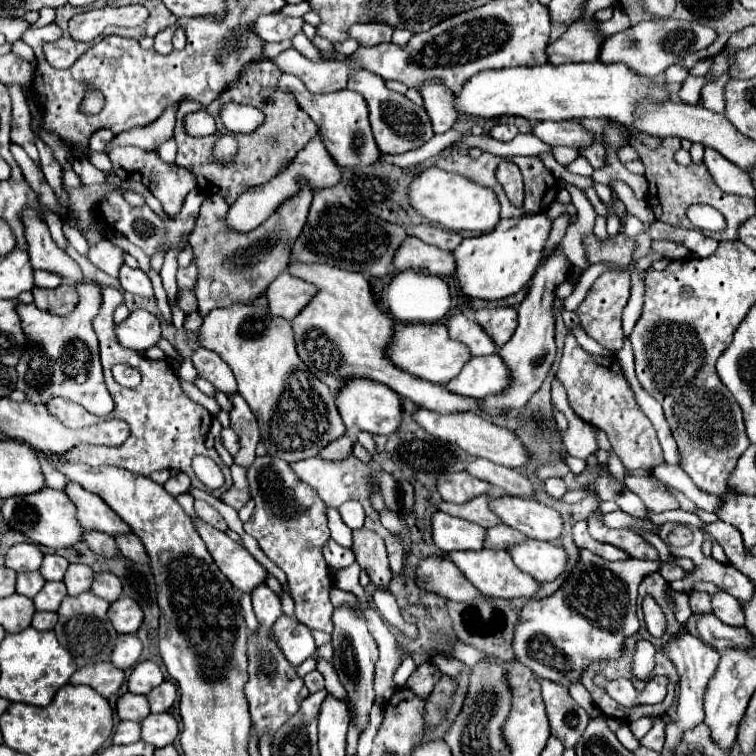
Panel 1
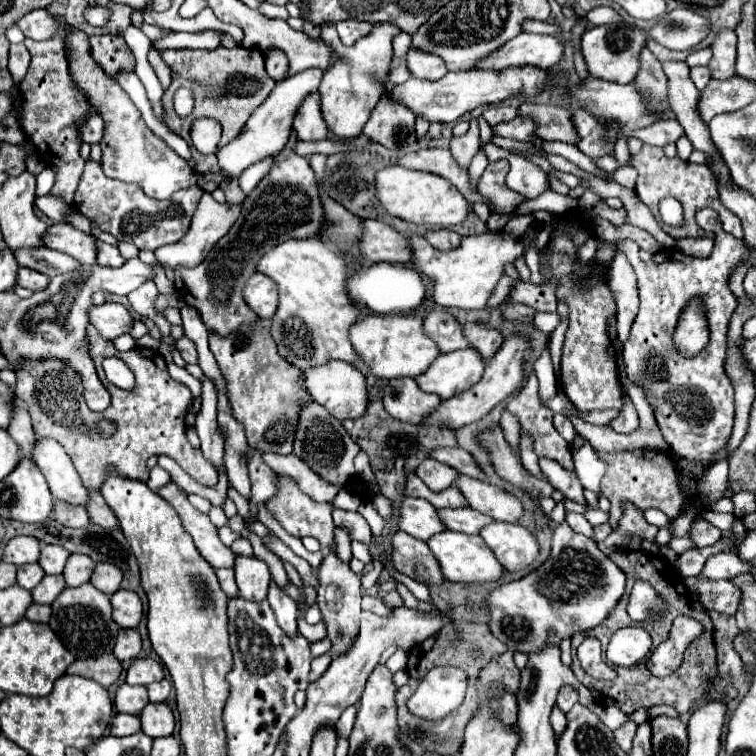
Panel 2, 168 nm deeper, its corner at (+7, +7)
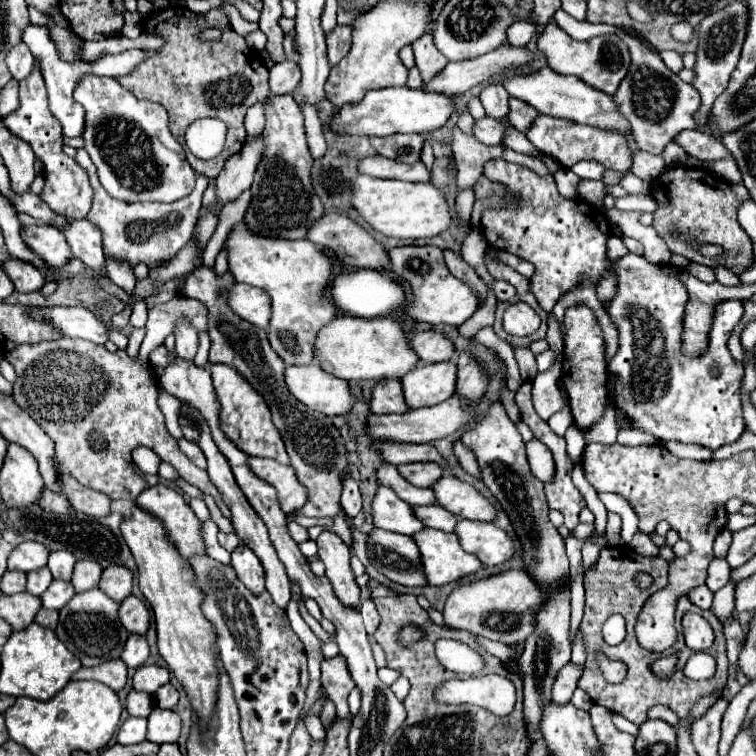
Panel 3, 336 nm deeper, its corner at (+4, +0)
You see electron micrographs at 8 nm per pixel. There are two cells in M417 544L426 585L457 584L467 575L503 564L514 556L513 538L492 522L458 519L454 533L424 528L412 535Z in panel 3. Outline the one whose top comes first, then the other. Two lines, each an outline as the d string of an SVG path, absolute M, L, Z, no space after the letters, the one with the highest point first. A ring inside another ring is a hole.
M458 519L454 529L465 552L477 557L484 567L495 567L514 556L513 538L492 522Z
M424 528L412 535L414 544L417 544L418 555L420 555L423 575L426 578L426 585L440 587L449 583L457 584L467 575L485 570L482 562L477 557L465 552L458 543L454 533L447 533L433 528Z

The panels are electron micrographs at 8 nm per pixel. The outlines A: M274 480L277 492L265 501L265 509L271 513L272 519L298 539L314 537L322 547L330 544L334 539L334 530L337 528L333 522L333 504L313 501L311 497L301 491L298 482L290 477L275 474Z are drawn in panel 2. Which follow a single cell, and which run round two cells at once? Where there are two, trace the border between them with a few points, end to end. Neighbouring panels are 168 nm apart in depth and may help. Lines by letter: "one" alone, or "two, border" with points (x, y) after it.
A: one

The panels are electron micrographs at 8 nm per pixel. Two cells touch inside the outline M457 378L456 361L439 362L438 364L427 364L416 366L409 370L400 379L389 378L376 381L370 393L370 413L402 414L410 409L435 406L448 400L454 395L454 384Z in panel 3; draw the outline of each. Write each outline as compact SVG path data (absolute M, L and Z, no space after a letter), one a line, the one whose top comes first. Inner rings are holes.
M456 361L416 366L400 378L409 409L435 406L454 395Z
M400 379L376 381L370 393L369 408L370 413L379 415L402 414L410 410L405 402Z

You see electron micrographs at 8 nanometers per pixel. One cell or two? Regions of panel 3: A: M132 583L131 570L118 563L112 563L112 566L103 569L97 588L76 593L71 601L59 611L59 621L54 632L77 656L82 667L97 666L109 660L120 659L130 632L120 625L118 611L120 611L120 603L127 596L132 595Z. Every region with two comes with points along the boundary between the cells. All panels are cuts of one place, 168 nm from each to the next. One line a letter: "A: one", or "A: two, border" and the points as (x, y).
A: two, border (98, 588), (102, 589), (119, 603)

